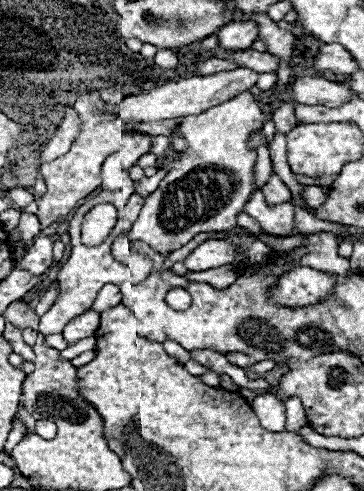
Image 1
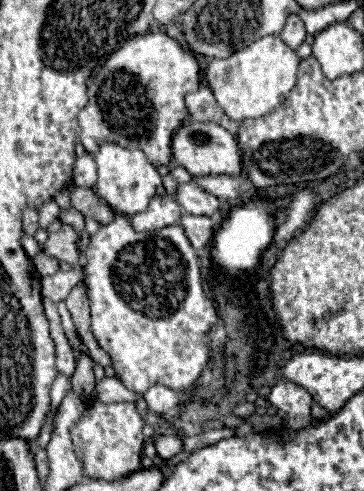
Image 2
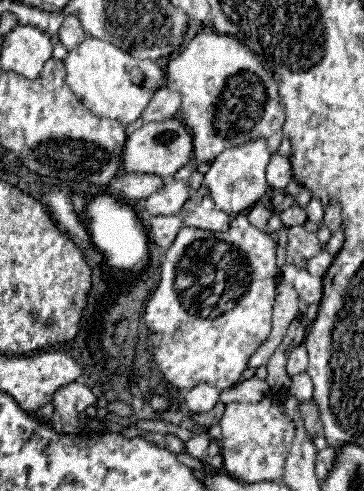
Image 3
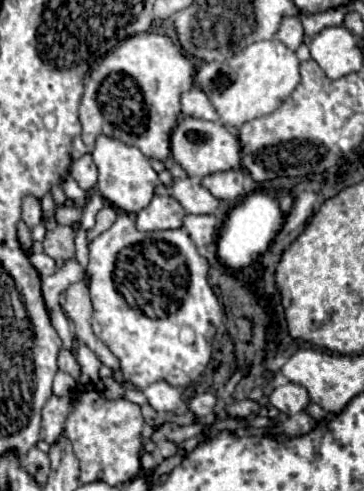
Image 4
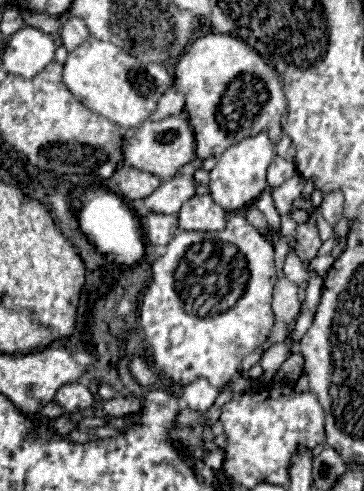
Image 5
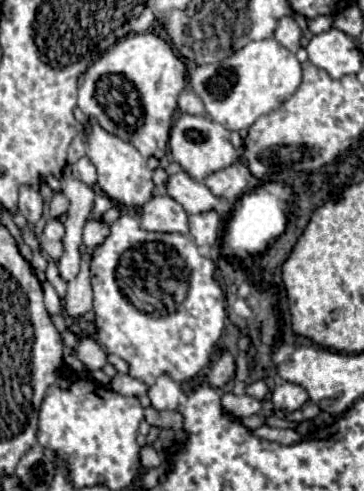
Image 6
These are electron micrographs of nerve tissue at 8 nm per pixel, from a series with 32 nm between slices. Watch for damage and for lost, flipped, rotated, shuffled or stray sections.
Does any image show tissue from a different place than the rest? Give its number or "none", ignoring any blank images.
1

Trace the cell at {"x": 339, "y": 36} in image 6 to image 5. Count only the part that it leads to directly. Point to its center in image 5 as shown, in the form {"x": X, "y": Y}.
{"x": 30, "y": 50}

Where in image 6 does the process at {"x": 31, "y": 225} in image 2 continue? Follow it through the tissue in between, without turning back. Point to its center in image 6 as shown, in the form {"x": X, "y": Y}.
{"x": 31, "y": 202}

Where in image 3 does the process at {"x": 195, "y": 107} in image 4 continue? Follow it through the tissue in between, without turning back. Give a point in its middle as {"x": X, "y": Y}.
{"x": 164, "y": 105}

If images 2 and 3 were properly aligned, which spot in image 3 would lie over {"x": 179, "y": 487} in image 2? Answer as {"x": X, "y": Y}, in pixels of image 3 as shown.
{"x": 184, "y": 487}

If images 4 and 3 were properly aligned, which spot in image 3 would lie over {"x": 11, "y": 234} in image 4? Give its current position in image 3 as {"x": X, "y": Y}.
{"x": 352, "y": 234}

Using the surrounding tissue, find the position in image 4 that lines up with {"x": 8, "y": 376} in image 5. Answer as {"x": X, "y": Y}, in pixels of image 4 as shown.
{"x": 355, "y": 376}

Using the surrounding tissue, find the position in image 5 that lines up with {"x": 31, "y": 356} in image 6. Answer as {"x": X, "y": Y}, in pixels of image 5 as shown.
{"x": 332, "y": 356}

